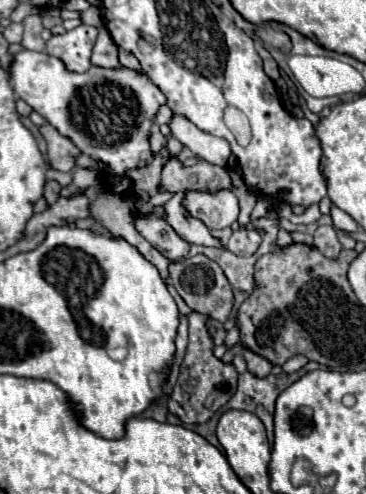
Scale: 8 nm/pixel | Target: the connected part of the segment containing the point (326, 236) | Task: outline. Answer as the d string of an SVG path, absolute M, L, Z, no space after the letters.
M318 226L318 230L314 232L314 246L330 258L338 256L338 252L342 250L342 244L338 242L336 230L332 226Z

